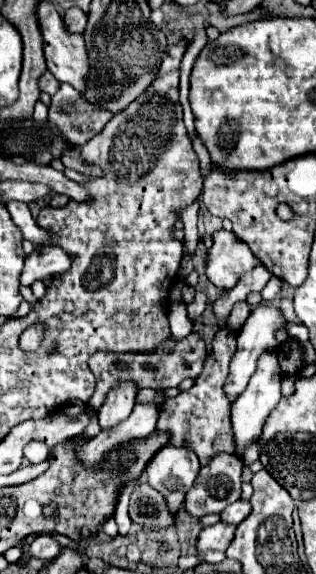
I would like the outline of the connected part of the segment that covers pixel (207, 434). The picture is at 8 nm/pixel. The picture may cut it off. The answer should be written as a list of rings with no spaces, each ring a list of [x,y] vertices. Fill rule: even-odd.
[[[246,301],[234,305],[234,309],[228,317],[230,325],[228,325],[228,329],[220,329],[218,335],[214,337],[214,341],[212,341],[214,351],[208,355],[208,359],[204,363],[204,371],[196,379],[194,387],[188,391],[182,391],[174,399],[168,399],[164,405],[164,411],[160,413],[160,419],[158,419],[156,429],[168,431],[172,435],[170,445],[192,449],[198,455],[202,465],[206,465],[212,459],[212,455],[234,453],[234,449],[236,449],[234,435],[232,435],[232,423],[230,423],[230,403],[228,403],[228,397],[224,397],[222,385],[224,385],[224,377],[228,377],[230,357],[236,349],[236,335],[232,331],[238,331],[248,315],[250,315],[250,305]]]

